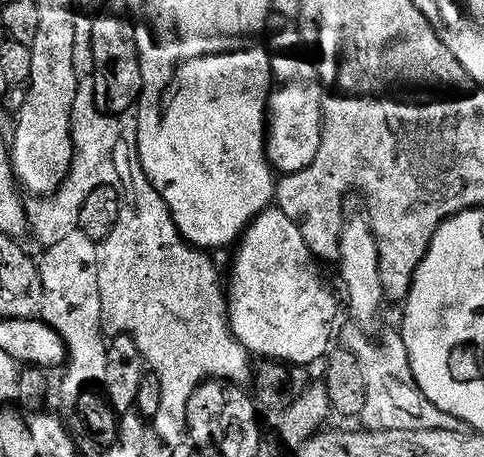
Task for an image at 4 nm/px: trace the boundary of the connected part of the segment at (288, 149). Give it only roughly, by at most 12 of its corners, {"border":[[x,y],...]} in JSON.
{"border":[[299,55],[272,60],[267,160],[280,174],[317,159],[325,90]]}

